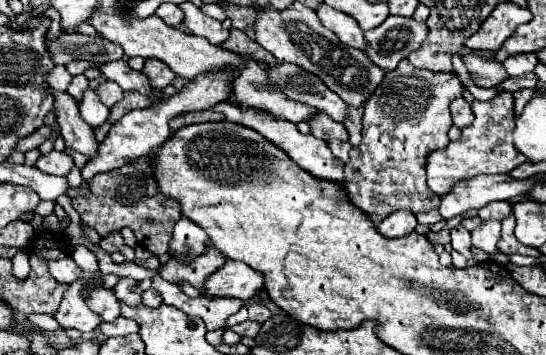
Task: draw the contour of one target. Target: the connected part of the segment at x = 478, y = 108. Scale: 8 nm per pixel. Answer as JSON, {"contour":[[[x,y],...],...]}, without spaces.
{"contour":[[[502,91],[492,101],[474,101],[474,123],[466,129],[462,129],[460,143],[452,141],[446,149],[434,151],[428,157],[428,187],[438,195],[448,195],[452,187],[460,181],[472,179],[480,173],[510,173],[514,167],[528,161],[526,155],[522,155],[514,147],[514,97],[508,91]]]}

